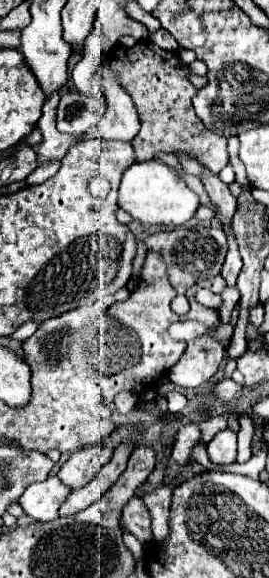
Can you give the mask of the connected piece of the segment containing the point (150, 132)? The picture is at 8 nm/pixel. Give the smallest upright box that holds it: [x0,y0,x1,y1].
[110,41,228,173]

